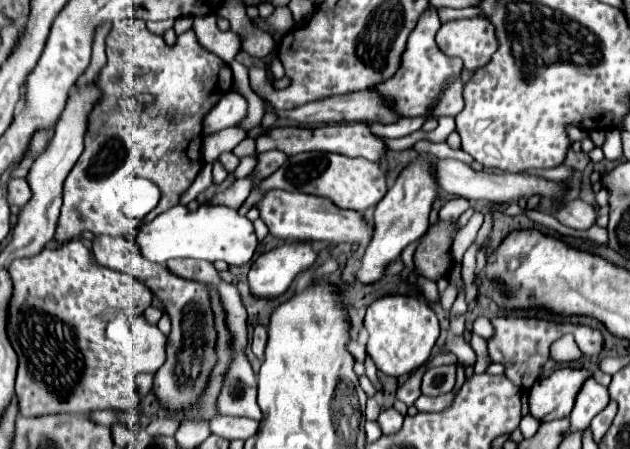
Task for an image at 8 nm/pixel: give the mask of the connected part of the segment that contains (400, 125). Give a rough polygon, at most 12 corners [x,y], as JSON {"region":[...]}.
{"region":[[400,118],[392,124],[364,122],[376,136],[402,138],[426,118]]}

